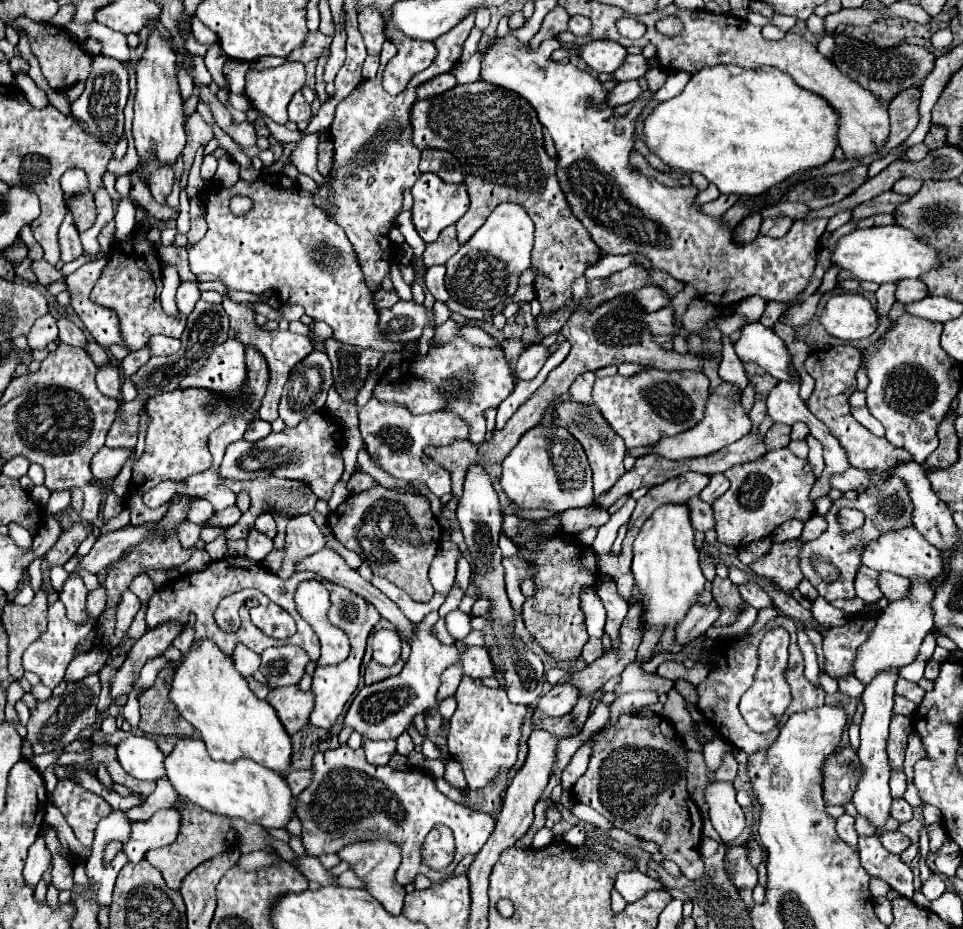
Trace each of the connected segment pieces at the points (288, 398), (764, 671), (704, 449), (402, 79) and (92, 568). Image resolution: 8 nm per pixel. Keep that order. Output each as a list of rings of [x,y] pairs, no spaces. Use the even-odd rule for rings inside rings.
[[[314,350],[308,358],[312,358],[312,374],[308,368],[304,374],[292,374],[282,392],[280,418],[286,426],[296,426],[312,410],[322,410],[328,388],[334,384],[328,356]]]
[[[776,626],[764,634],[758,646],[758,670],[754,674],[752,686],[742,694],[740,700],[740,714],[754,732],[772,730],[792,700],[790,686],[784,676],[786,666],[788,666],[788,634],[784,632],[784,628]]]
[[[722,382],[716,390],[710,392],[708,402],[706,402],[706,410],[704,410],[704,418],[690,428],[688,432],[682,432],[678,436],[672,438],[662,438],[656,446],[654,446],[654,454],[660,454],[668,460],[680,460],[680,458],[696,458],[696,456],[708,456],[712,452],[718,452],[720,448],[740,440],[742,436],[746,436],[752,430],[752,420],[748,416],[748,412],[742,408],[740,404],[740,388],[736,384],[730,382]]]
[[[392,24],[384,28],[386,40],[394,42],[397,54],[388,62],[383,73],[382,86],[396,96],[406,90],[414,74],[426,70],[436,58],[436,46],[426,40],[414,40],[396,30]]]
[[[126,526],[100,536],[94,542],[92,550],[78,562],[76,570],[70,576],[78,576],[80,568],[86,572],[98,574],[108,564],[116,562],[124,550],[132,550],[138,542],[142,542],[146,538],[146,530],[148,530],[146,526]]]

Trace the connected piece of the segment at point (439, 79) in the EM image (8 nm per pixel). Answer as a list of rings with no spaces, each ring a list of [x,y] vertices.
[[[450,72],[450,74],[442,74],[442,76],[436,76],[436,78],[432,78],[428,84],[422,84],[420,88],[418,88],[418,98],[434,98],[434,96],[438,96],[438,94],[444,94],[446,90],[450,90],[450,88],[454,88],[456,86],[456,78],[454,78],[454,74]]]

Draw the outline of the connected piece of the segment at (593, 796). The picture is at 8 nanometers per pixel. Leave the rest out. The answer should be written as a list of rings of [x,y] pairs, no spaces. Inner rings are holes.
[[[620,714],[618,722],[606,730],[592,734],[592,754],[588,770],[572,786],[576,802],[592,806],[606,816],[614,828],[620,828],[646,842],[656,842],[664,858],[678,864],[680,872],[698,880],[704,872],[698,834],[702,828],[702,816],[698,806],[690,800],[686,790],[686,748],[668,720],[640,718]],[[660,822],[670,822],[670,832],[658,832]]]

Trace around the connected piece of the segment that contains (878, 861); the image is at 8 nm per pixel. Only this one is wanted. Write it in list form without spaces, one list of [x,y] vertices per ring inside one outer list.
[[[860,836],[858,838],[858,854],[862,868],[876,878],[882,878],[890,884],[892,890],[896,890],[904,898],[914,896],[912,886],[912,870],[908,864],[900,860],[900,856],[890,854],[880,846],[878,836]]]

